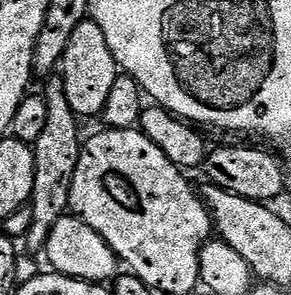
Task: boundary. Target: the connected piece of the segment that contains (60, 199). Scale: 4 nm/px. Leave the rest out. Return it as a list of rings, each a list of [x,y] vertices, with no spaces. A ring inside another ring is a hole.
[[[49,76],[46,84],[48,86],[42,89],[42,95],[46,99],[46,107],[50,110],[49,117],[42,135],[38,135],[36,144],[32,146],[34,187],[30,204],[34,211],[34,219],[30,219],[30,231],[26,238],[27,252],[32,255],[43,250],[54,223],[58,223],[58,219],[62,219],[69,212],[70,187],[74,183],[74,171],[78,171],[78,159],[82,148],[81,122],[70,107],[70,99],[66,99],[63,77]]]

